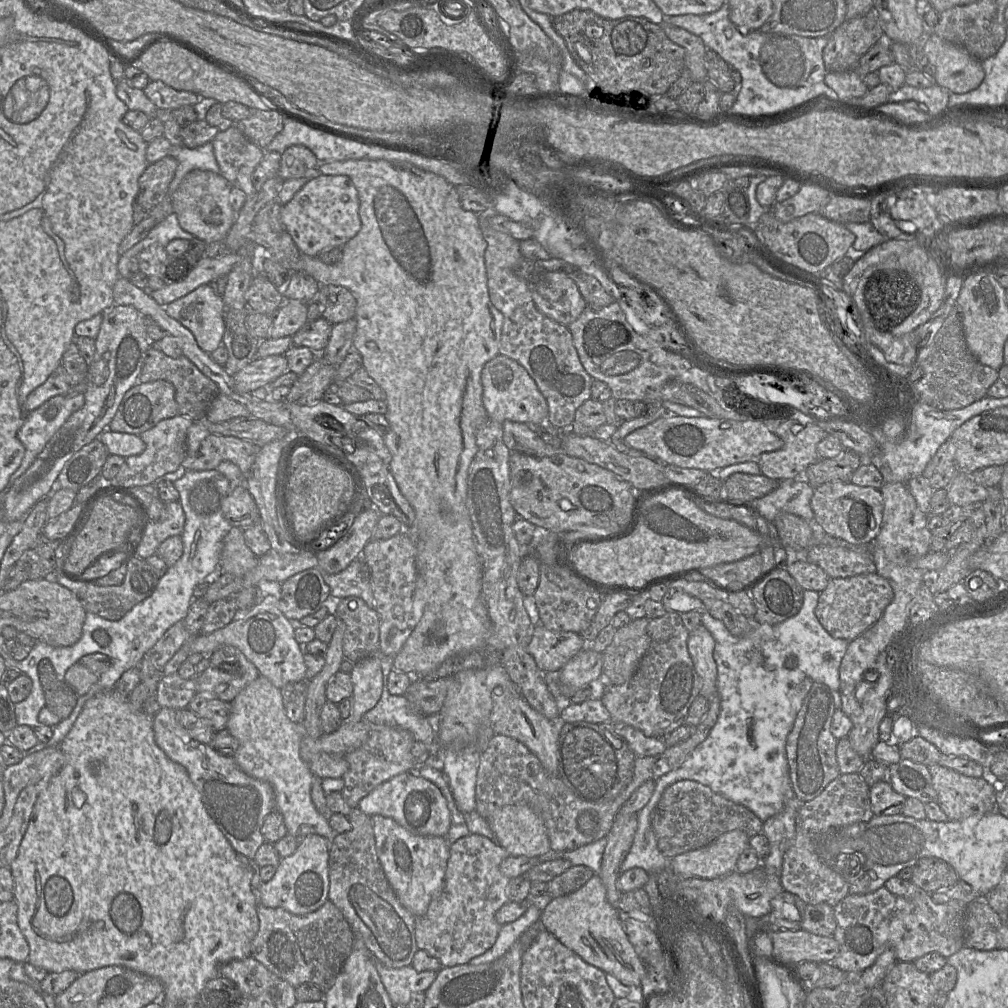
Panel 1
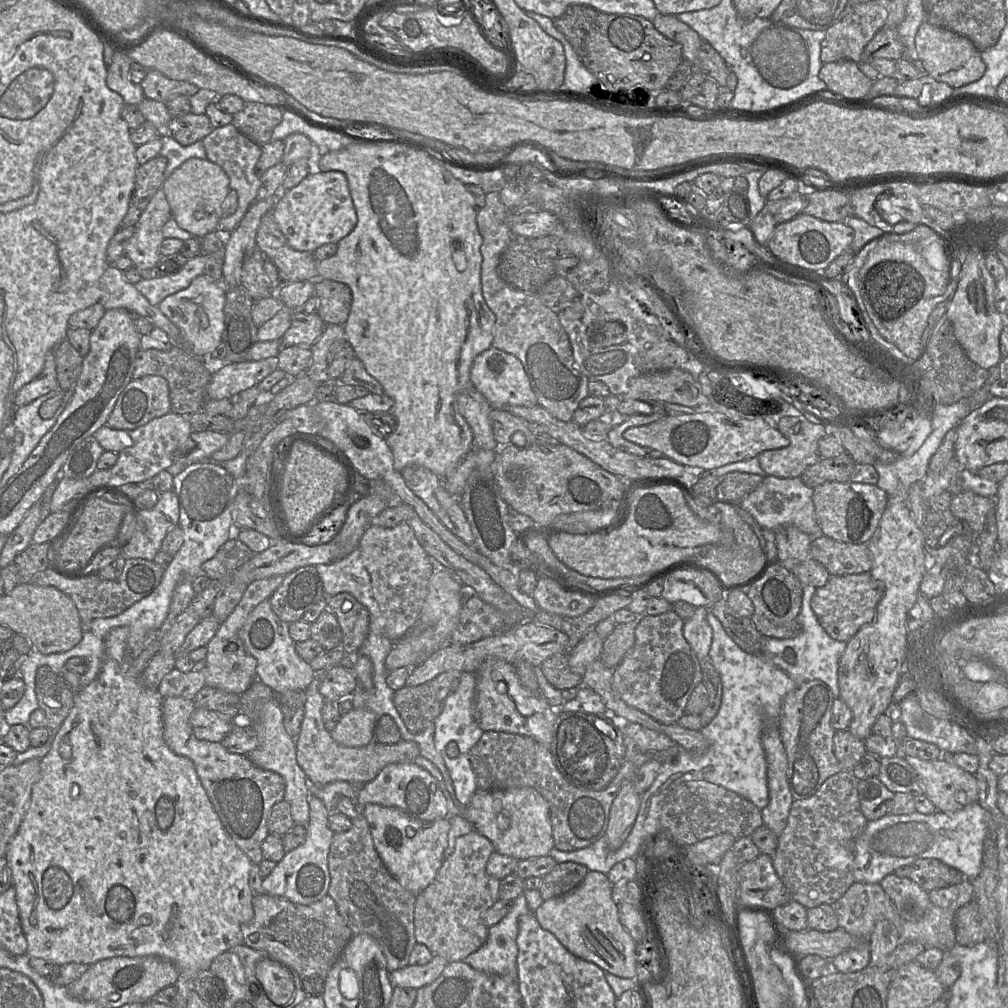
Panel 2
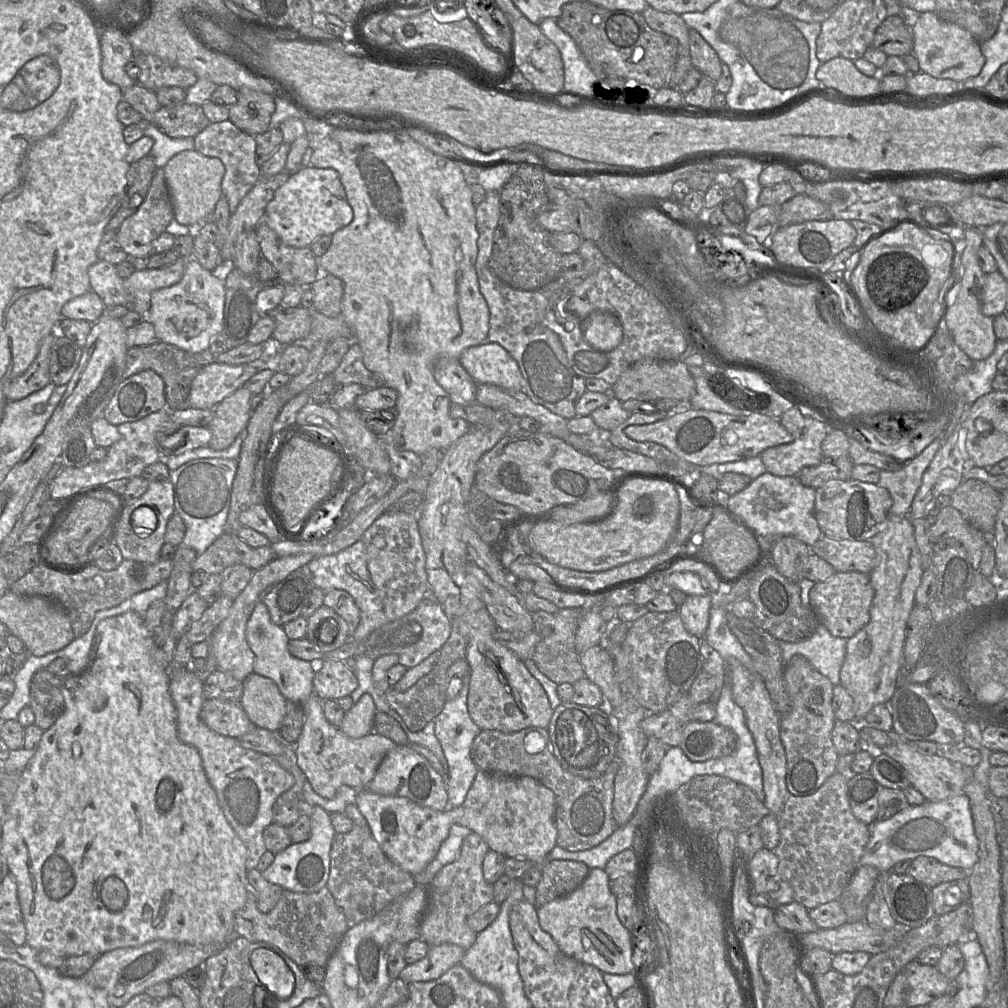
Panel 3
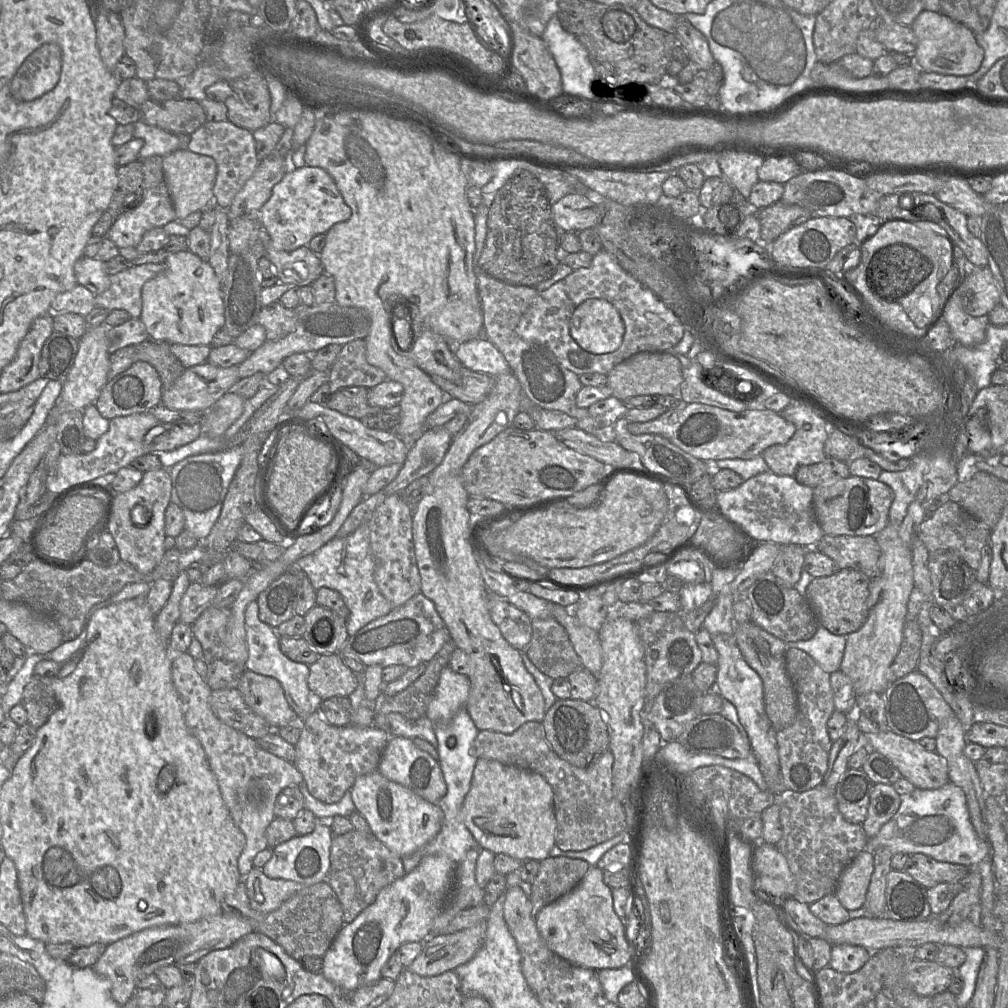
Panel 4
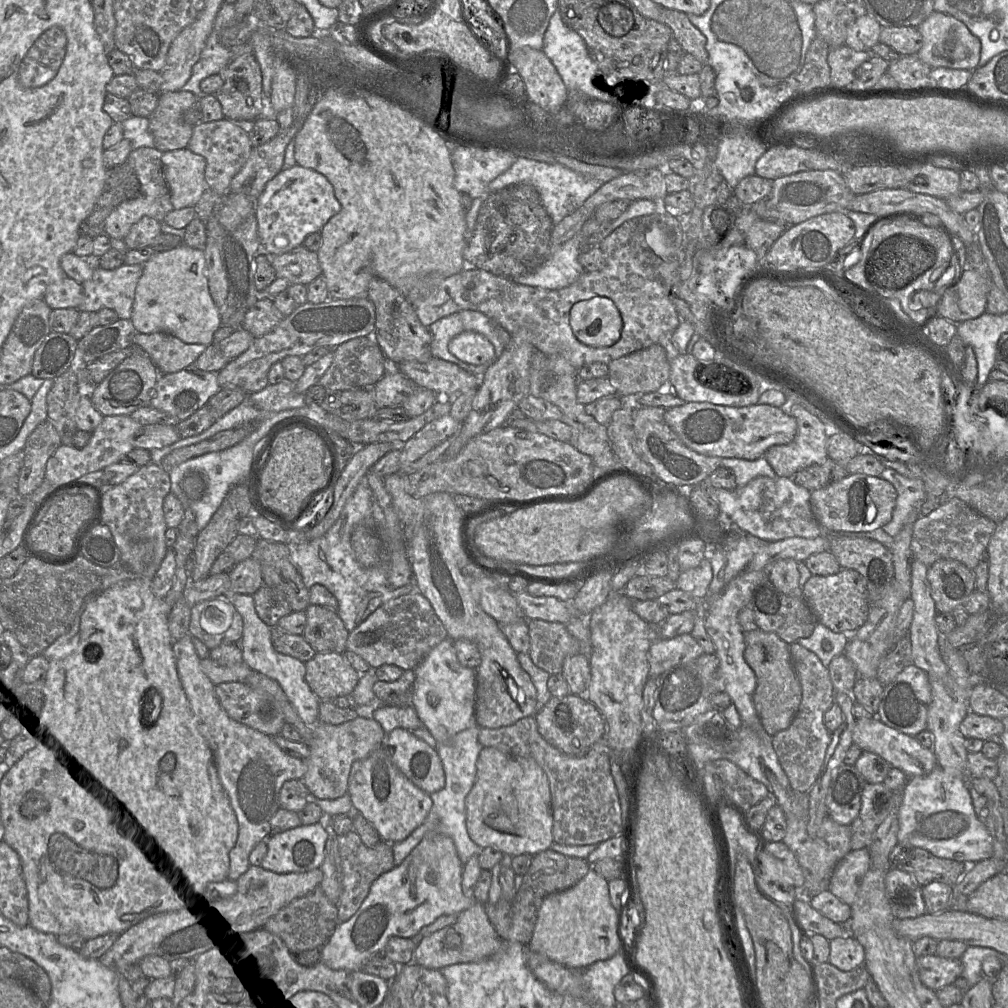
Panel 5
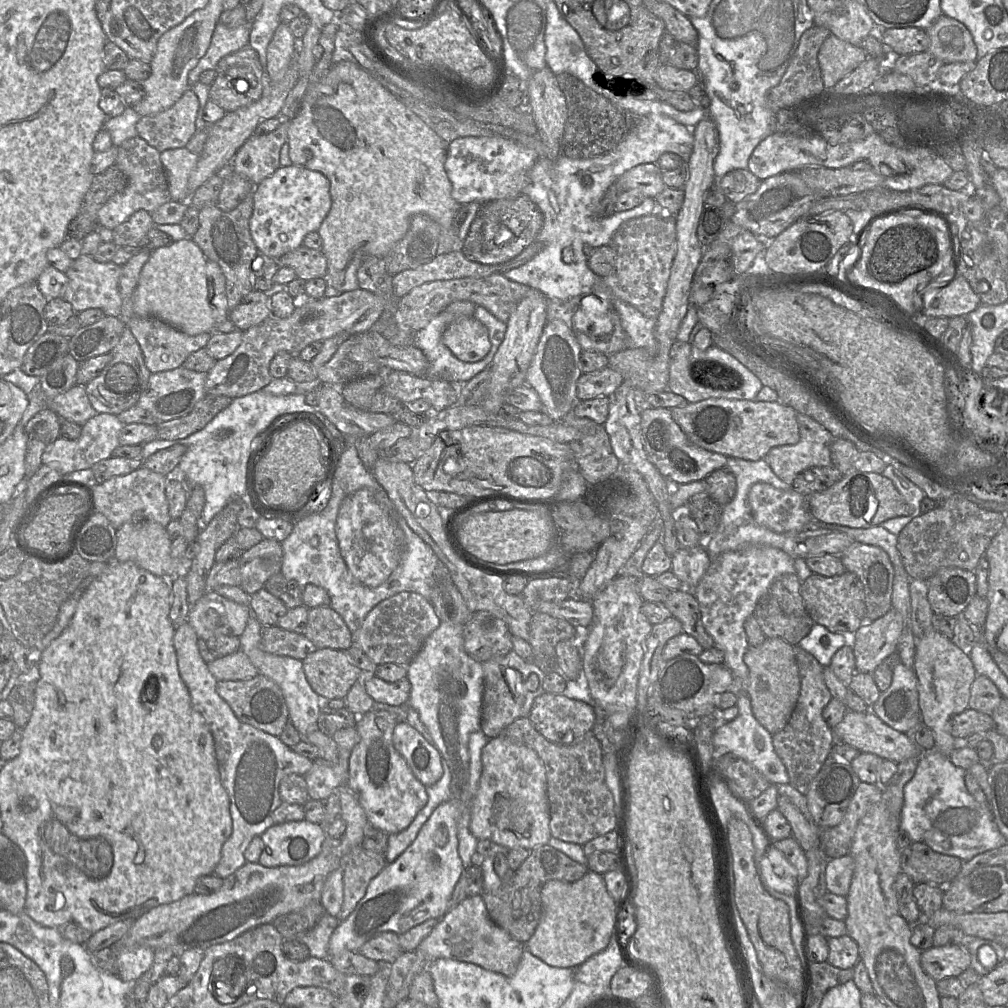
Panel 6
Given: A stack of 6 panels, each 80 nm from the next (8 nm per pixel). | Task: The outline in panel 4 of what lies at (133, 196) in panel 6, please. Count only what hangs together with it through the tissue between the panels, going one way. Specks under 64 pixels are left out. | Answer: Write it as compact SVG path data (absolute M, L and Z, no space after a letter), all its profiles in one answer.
M153 155L142 160L143 199L134 209L119 216L108 232L108 238L119 248L135 248L143 235L150 229L161 227L176 220L176 213L167 189L162 164L163 157Z

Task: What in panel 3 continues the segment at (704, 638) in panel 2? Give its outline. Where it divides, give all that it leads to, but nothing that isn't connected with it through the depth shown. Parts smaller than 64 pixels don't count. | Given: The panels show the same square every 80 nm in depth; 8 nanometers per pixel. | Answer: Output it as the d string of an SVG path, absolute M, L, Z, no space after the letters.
M688 595L679 607L685 628L693 635L704 638L708 628L712 595Z

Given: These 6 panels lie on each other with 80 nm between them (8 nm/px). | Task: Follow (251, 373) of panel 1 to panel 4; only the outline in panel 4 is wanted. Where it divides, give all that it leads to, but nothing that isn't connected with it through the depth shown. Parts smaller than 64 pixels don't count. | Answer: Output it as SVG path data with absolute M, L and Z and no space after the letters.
M192 366L171 388L163 390L161 404L172 410L207 412L240 379L238 366Z

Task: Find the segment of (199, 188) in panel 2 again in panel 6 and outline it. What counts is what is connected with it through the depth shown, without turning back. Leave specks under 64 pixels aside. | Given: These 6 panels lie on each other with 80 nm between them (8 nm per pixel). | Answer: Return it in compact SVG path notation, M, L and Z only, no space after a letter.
M186 148L168 149L161 152L161 161L168 178L172 201L188 201L187 184L197 165L199 155Z

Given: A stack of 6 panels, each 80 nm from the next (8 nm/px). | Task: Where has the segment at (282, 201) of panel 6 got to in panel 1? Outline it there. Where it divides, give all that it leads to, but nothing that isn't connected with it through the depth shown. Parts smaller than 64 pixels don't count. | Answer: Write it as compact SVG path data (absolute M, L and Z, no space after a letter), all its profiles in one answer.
M319 175L317 177L314 177L308 182L293 196L293 198L286 204L281 206L280 211L280 220L291 236L294 244L297 246L297 248L303 253L308 256L318 256L322 251L327 251L332 248L338 247L342 248L350 239L352 239L361 229L361 220L359 216L359 196L358 191L352 182L352 180L345 175Z

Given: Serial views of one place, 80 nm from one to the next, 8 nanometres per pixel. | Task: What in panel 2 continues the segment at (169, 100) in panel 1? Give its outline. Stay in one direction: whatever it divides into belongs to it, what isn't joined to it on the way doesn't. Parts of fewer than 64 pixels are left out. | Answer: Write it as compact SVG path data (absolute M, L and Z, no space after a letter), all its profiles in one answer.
M148 69L146 75L140 84L144 95L148 99L166 103L177 95L192 96L198 92L199 88L186 81L172 80L162 73Z

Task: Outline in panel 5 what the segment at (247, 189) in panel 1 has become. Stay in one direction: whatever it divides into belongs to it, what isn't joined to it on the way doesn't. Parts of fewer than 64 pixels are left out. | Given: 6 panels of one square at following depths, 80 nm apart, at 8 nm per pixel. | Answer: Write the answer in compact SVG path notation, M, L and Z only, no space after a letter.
M225 118L213 122L201 122L196 125L187 148L205 158L205 182L207 188L218 195L226 196L230 192L233 177L244 166L253 147L247 130Z

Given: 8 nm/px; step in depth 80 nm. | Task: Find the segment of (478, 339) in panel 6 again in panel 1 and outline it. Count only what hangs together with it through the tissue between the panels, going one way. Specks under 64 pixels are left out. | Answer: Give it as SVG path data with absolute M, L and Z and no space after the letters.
M501 354L488 361L481 372L483 405L491 420L503 423L506 420L538 427L549 421L549 410L544 396L527 371L516 361Z

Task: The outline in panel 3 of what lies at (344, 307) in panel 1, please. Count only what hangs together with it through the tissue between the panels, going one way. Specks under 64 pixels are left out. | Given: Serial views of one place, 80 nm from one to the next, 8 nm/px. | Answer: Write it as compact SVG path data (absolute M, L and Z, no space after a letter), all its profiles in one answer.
M328 273L322 275L310 285L313 293L313 307L316 311L329 317L341 314L343 282Z

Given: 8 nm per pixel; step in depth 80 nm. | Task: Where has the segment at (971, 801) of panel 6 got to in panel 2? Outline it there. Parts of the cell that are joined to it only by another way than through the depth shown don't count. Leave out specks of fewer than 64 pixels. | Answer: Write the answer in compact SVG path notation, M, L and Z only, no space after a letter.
M978 802L955 812L933 814L915 812L908 815L886 815L868 821L855 840L854 881L880 884L888 874L917 859L934 858L962 872L969 880L978 876L982 867L984 841L991 833L991 815Z

